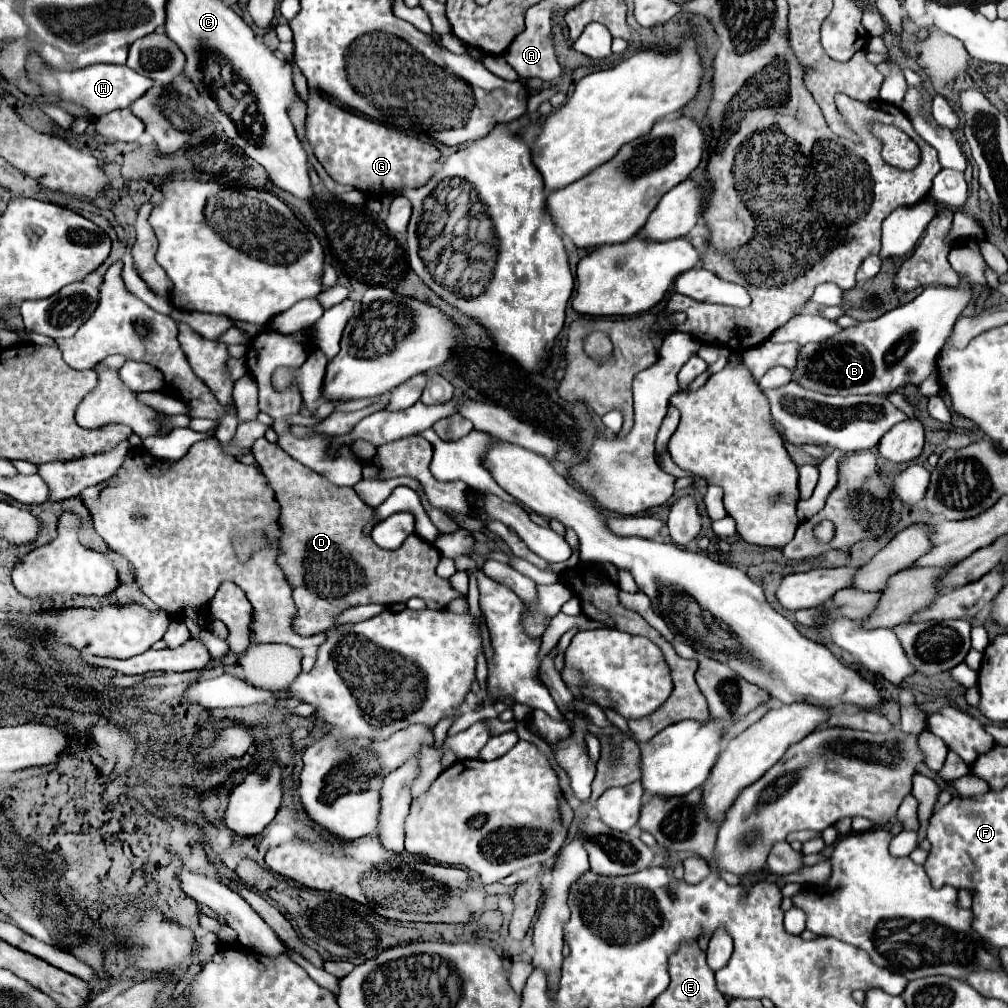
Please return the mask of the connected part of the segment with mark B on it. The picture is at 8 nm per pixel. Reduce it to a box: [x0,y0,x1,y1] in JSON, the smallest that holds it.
[792,281,972,395]

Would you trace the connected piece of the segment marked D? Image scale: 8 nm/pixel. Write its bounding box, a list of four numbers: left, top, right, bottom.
[252,439,461,635]

